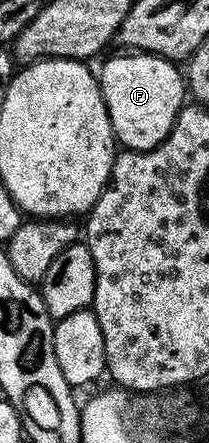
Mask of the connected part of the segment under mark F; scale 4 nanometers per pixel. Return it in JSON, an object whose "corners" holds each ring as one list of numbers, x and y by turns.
{"corners":[[121,53,113,55,99,70,101,96,107,105,107,113,111,117,113,134,122,148,130,151,150,151,158,147,171,133,177,124,177,114,187,103,187,79,176,62,165,59,162,55,146,55,144,53]]}

